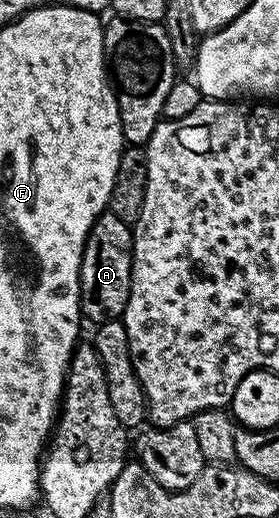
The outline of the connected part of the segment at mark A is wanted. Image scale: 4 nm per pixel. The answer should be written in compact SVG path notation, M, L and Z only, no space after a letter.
M105 211L88 232L80 264L80 312L87 320L88 317L92 320L93 326L119 321L124 316L132 286L132 231L133 226Z

